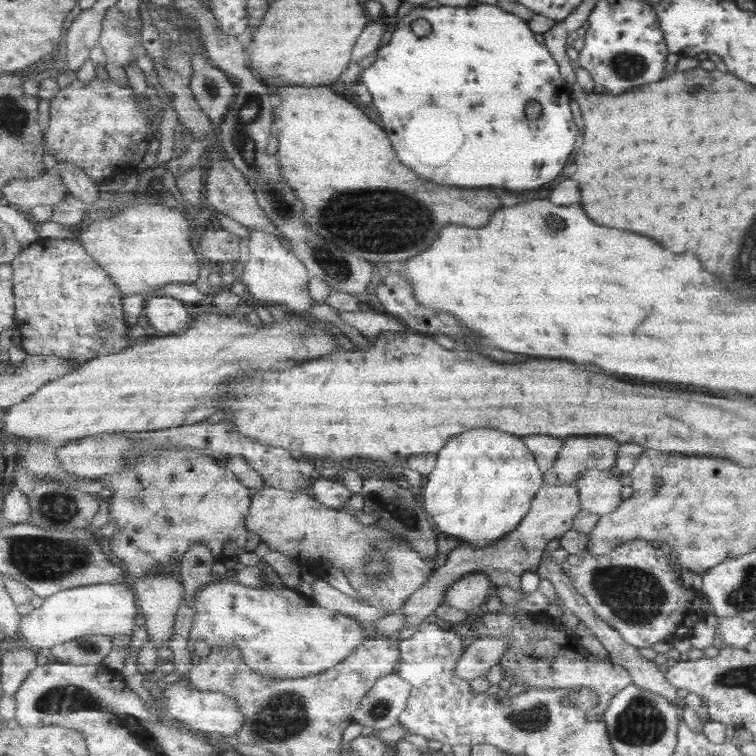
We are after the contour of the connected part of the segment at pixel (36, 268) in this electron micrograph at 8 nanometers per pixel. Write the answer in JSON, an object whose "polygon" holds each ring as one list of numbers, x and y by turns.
{"polygon":[[44,238,25,248,24,253,12,263,17,296,17,329,23,337,23,348,28,356,62,356,72,360,74,366,84,364,98,356,108,356,114,352,124,352,130,346,142,343,132,340,126,312,124,312,124,293,106,269,93,258,84,242,74,238]]}

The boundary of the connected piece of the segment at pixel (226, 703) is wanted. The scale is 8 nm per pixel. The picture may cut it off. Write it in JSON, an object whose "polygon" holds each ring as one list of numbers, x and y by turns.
{"polygon":[[181,680,163,688,163,690,169,702,168,714,192,730,210,733,219,740,226,740,238,735,238,732,241,732,241,729,245,727,244,712,237,706,237,702,225,693,202,691]]}

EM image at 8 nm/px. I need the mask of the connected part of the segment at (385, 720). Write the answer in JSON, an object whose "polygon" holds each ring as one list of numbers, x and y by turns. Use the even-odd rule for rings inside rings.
{"polygon":[[397,673,387,678,382,678,368,696,365,697,365,700,362,702,362,707,358,709,358,712,354,716,355,722,363,725,366,732,370,730,388,730,388,728,392,728,394,724,401,723,400,718,404,711,408,709,412,688,413,687]]}

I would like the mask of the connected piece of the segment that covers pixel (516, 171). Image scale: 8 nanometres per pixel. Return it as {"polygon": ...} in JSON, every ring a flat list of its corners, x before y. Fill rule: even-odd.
{"polygon":[[432,4,428,7,416,7,411,9,409,15,396,20,396,31,392,35,394,42,390,42,386,48,380,50,380,58,376,64,364,72,361,80,370,88,374,94,374,104,378,106,378,112,382,114,384,128,390,132,390,140,394,140,394,148,398,148,398,156,410,164,420,176,426,176,428,180,434,180,438,184,450,184,450,186,462,186,462,188,512,188,512,190,536,190,544,184,554,182,562,170,568,164,568,158,572,154,574,138,576,138,576,126,572,122,570,114,570,96,560,96,562,90,568,86,568,81,561,72,561,64,558,63,557,57,547,47,546,44,540,44,536,40,536,33,530,26,529,21,524,20,521,16,508,12,506,9,493,4,478,4,474,7,454,7,445,5],[425,18,431,24,434,24,433,31,427,36,416,36,412,30,414,20],[538,100,542,103,543,112,540,120,530,120,528,118,528,102]]}

